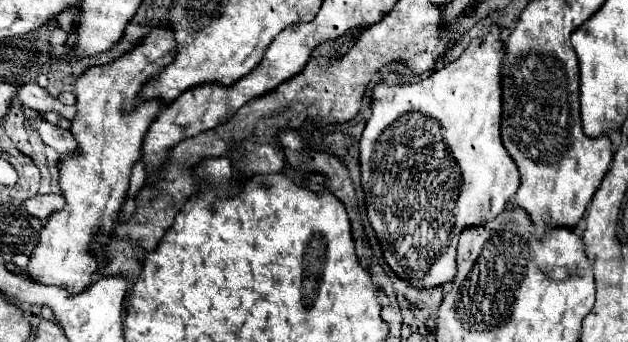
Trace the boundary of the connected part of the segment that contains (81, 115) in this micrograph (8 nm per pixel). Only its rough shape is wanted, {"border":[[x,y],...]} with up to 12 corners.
{"border":[[163,23],[77,79],[59,163],[67,205],[47,219],[27,275],[71,295],[93,283],[169,65]]}

